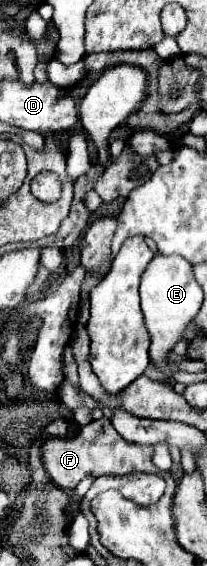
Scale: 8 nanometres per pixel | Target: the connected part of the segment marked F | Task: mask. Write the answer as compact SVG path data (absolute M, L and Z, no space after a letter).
M106 417L88 423L74 439L48 439L42 447L42 461L52 481L66 491L72 491L86 475L126 475L132 471L160 473L152 463L152 445L136 445L122 439Z

